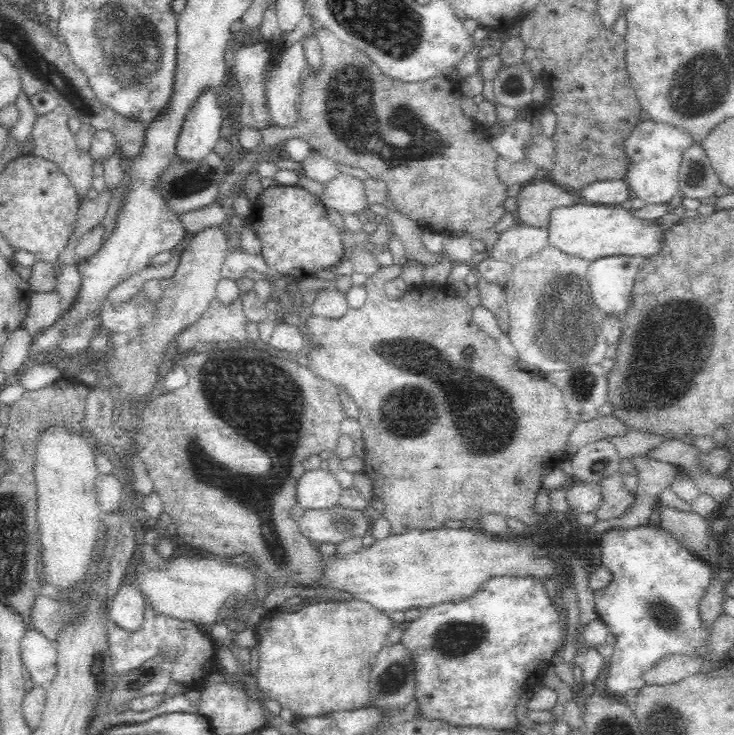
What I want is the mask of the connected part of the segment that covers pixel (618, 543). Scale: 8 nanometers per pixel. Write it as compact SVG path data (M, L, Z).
M640 526L638 529L610 530L601 534L602 565L610 568L614 573L614 582L606 588L594 591L596 611L598 616L606 622L610 633L616 636L614 654L609 658L610 670L607 681L603 684L608 691L622 698L630 689L642 689L646 684L642 682L642 670L653 662L662 658L666 653L679 653L700 649L704 656L705 636L699 630L698 600L704 596L710 586L711 568L694 552L687 552L683 546L657 526Z

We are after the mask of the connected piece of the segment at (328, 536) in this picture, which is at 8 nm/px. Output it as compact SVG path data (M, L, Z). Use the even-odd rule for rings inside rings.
M338 504L326 510L306 511L297 526L315 545L330 543L338 546L347 539L362 540L370 533L371 521L363 511Z

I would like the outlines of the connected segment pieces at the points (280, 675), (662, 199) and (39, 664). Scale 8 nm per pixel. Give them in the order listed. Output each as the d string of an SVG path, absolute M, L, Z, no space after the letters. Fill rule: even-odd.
M358 598L340 602L326 600L290 612L282 612L280 608L267 611L254 626L259 652L256 689L268 700L276 700L282 708L290 709L296 716L362 708L367 697L370 665L375 654L384 646L384 638L392 626L393 621L384 611Z
M642 121L628 140L628 155L632 159L628 166L627 180L631 190L646 205L663 205L672 202L674 196L681 195L678 167L683 150L692 143L688 135L676 128Z
M28 625L25 628L24 634L21 636L19 642L21 648L21 657L25 666L25 672L30 673L32 680L35 683L46 684L54 678L55 662L57 659L57 650L55 649L54 642L52 642L44 633Z

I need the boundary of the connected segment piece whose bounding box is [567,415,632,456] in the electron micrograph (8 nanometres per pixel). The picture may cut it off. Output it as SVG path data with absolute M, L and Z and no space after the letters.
M601 415L595 420L578 422L568 436L567 455L574 455L587 442L602 438L624 438L630 434L631 426L625 424L620 418Z

